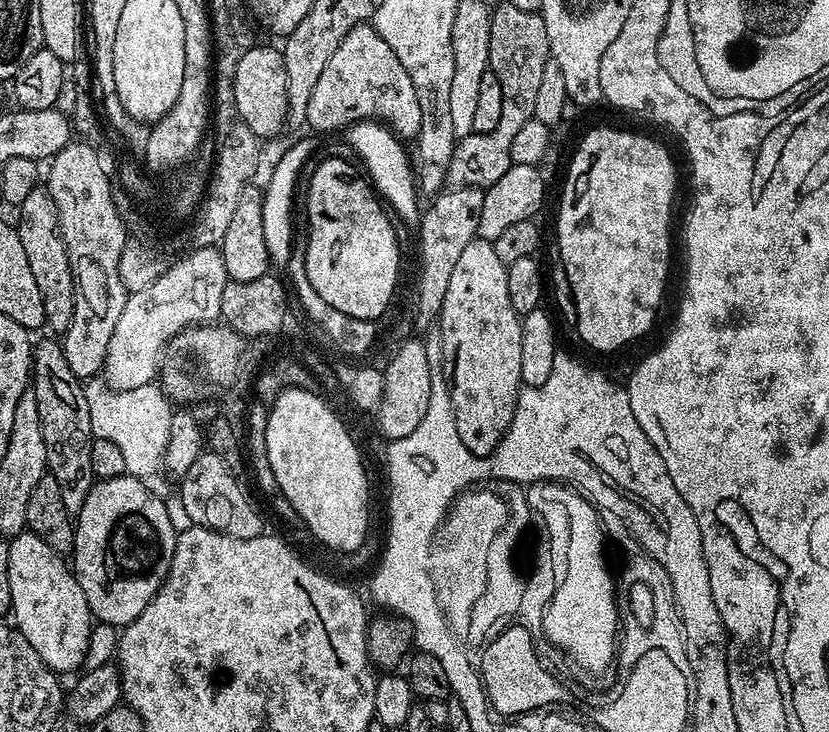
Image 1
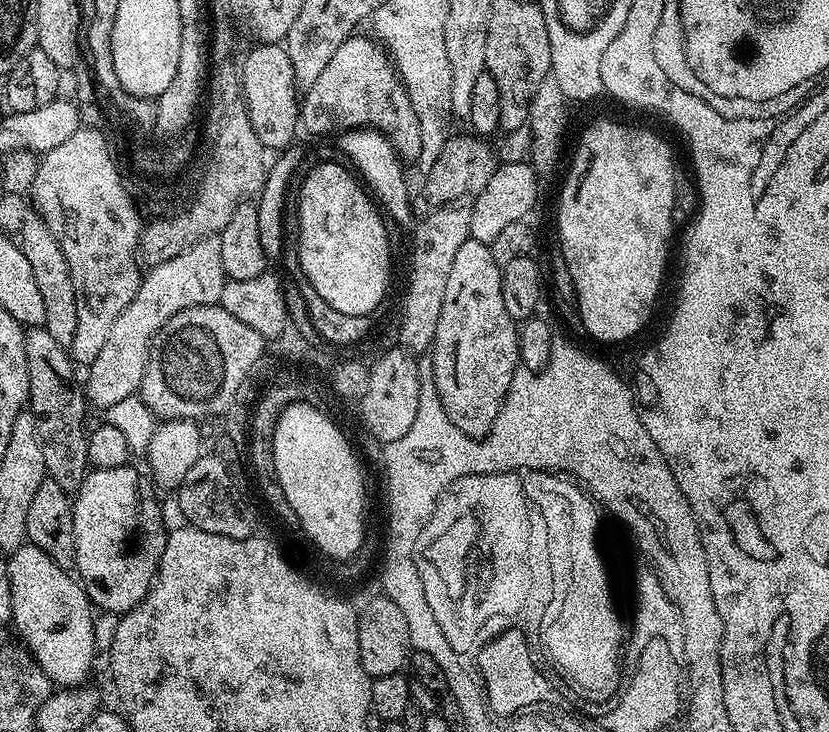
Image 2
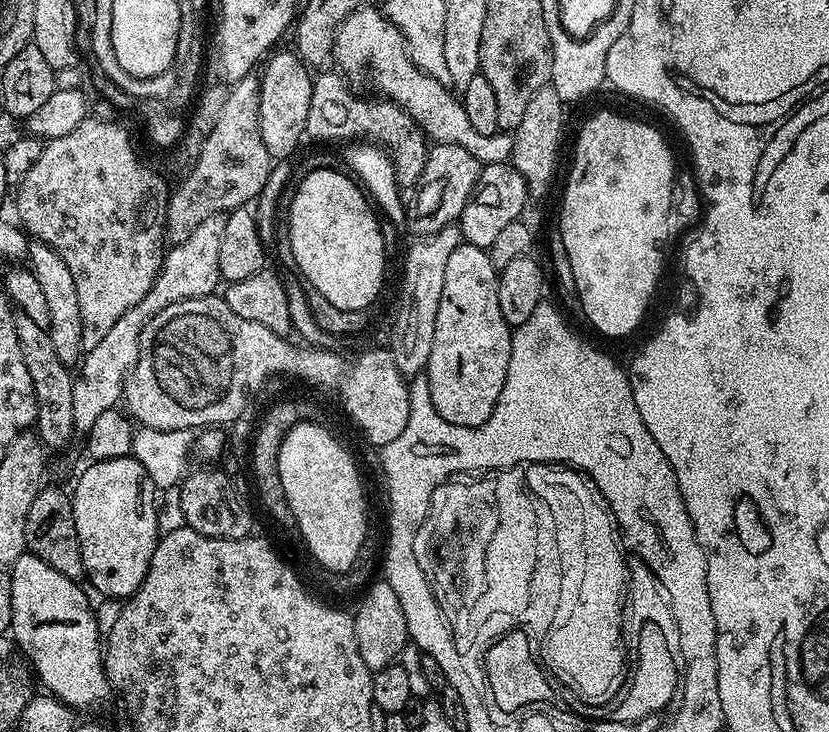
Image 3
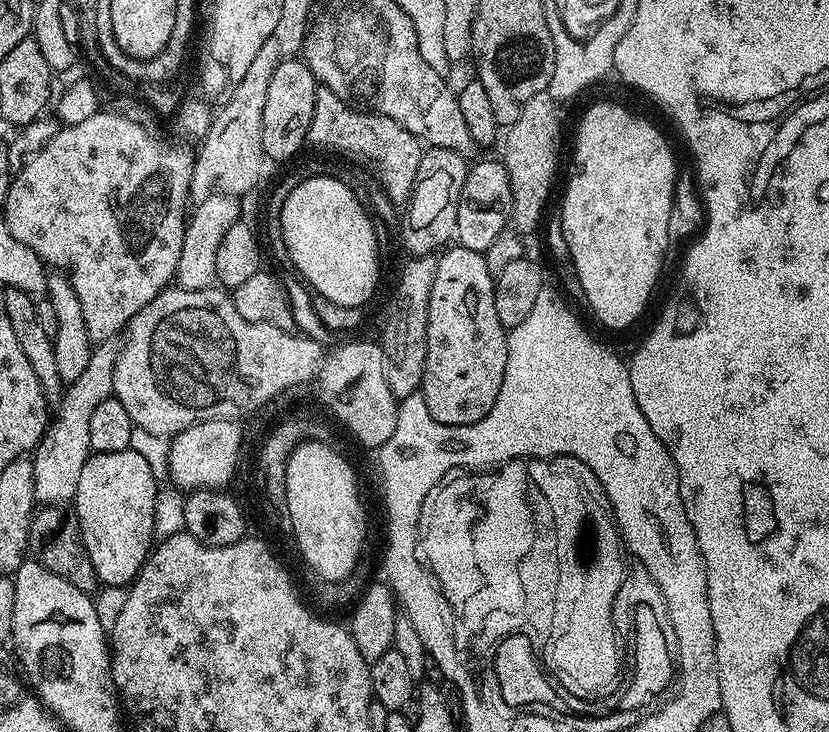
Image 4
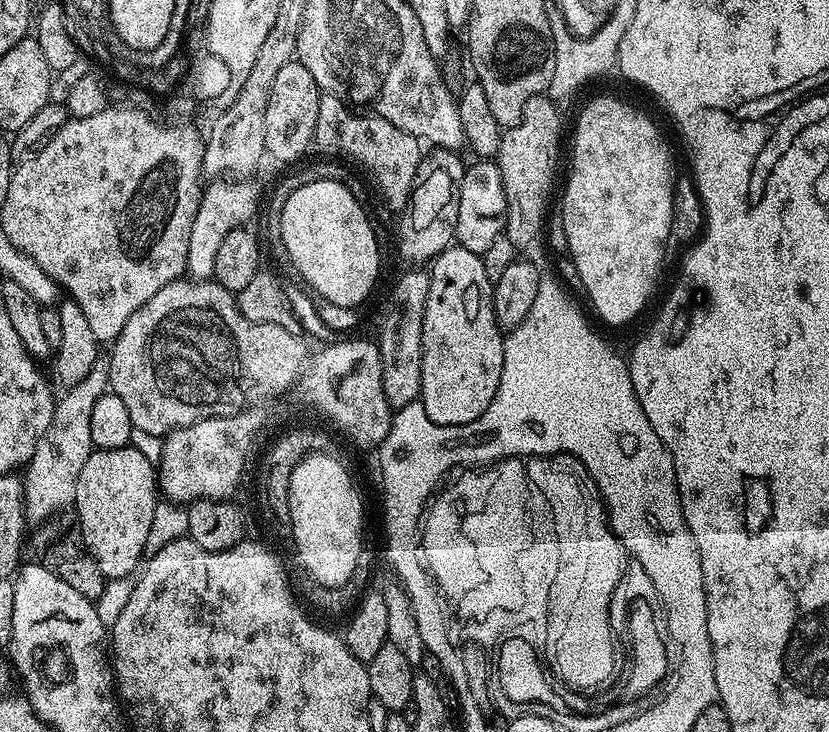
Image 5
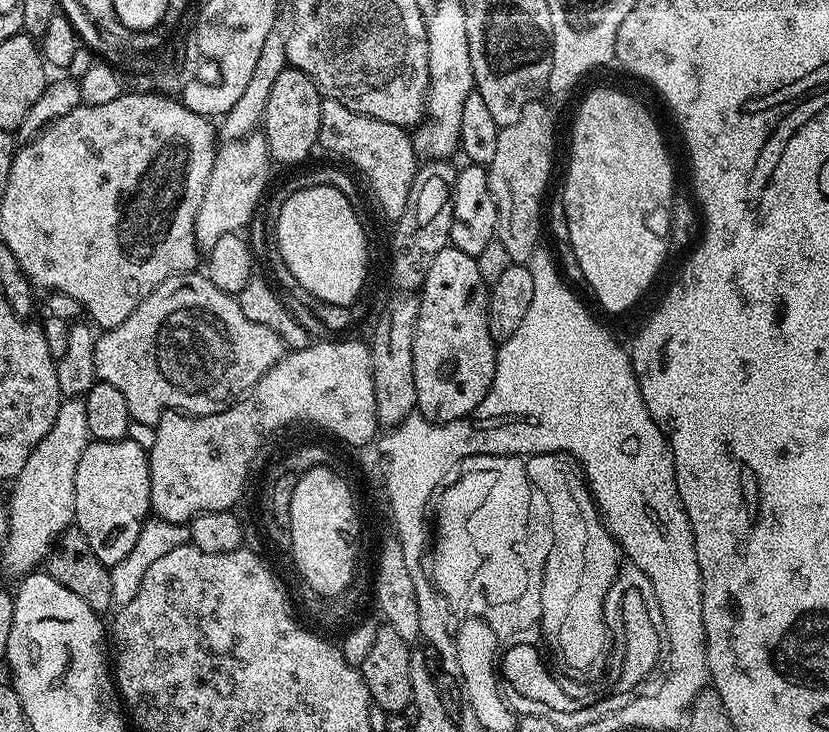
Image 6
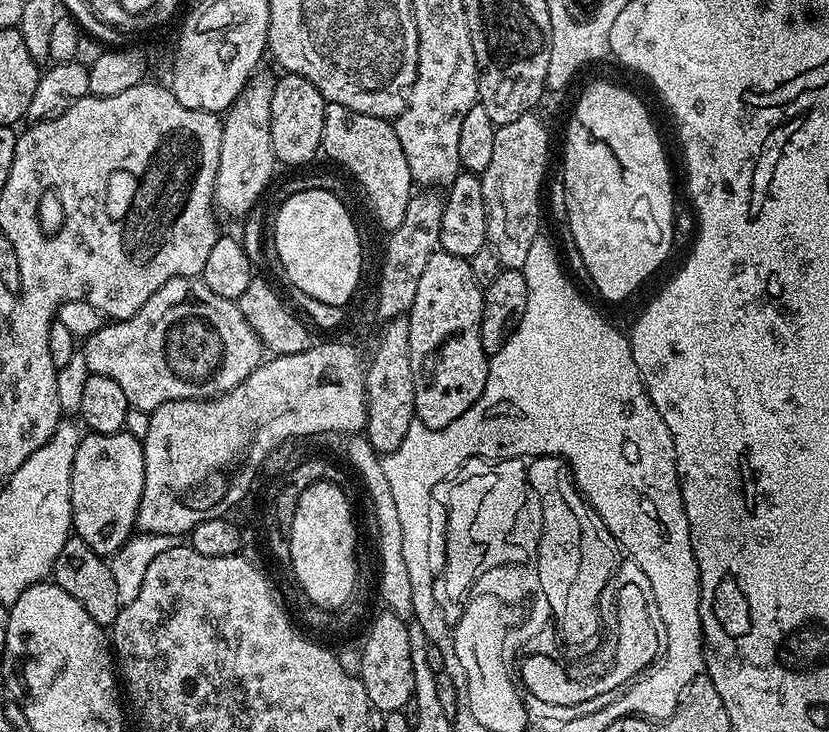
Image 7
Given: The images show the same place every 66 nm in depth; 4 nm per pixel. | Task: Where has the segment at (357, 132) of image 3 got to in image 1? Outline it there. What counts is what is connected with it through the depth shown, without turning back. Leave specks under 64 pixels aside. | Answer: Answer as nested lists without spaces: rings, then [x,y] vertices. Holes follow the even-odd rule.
[[[365,22],[350,30],[322,69],[310,106],[306,106],[306,124],[316,132],[347,129],[360,121],[379,121],[404,142],[415,141],[422,126],[422,110],[410,74],[398,62],[398,54]]]

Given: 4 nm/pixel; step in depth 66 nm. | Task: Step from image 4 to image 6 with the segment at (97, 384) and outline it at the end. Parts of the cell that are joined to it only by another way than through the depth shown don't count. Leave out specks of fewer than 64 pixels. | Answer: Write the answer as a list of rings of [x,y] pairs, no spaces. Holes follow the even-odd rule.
[[[68,398],[61,403],[50,430],[34,446],[26,464],[14,479],[16,489],[6,501],[8,509],[8,540],[2,545],[4,568],[15,578],[23,578],[45,563],[48,551],[59,536],[73,523],[76,514],[74,502],[74,474],[82,450],[90,442],[86,426],[86,406],[83,399]]]

